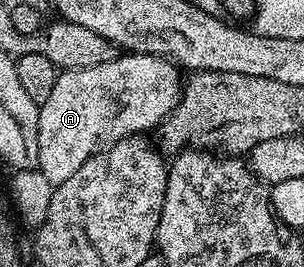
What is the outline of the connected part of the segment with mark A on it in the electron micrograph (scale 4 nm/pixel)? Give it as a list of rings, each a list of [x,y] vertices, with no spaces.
[[[132,53],[118,54],[116,59],[107,61],[103,65],[91,65],[91,69],[79,69],[78,71],[61,71],[58,74],[52,92],[47,96],[47,101],[39,104],[37,112],[37,140],[39,141],[39,161],[36,170],[43,173],[43,177],[47,177],[47,181],[53,184],[59,184],[67,181],[67,177],[71,177],[75,173],[75,169],[83,166],[88,159],[96,155],[98,151],[106,148],[111,143],[118,143],[121,139],[127,138],[129,135],[140,135],[149,133],[149,130],[160,128],[161,124],[169,118],[170,113],[175,109],[175,105],[181,99],[181,89],[183,86],[183,71],[176,63],[172,63],[170,59],[164,59],[158,55],[134,55]]]

